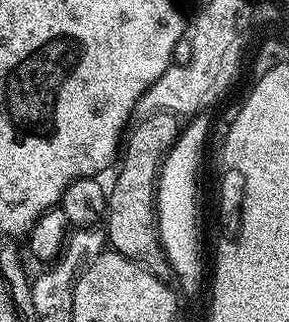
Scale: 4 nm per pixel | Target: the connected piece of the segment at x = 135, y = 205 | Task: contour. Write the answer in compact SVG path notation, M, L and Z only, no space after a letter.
M151 113L140 119L142 121L137 126L132 126L133 134L131 129L124 142L123 156L119 161L121 170L113 181L113 189L111 185L107 193L107 241L112 252L122 253L127 259L151 270L160 281L169 283L174 276L165 248L161 245L161 228L157 222L157 183L165 156L177 142L178 118L171 113Z

